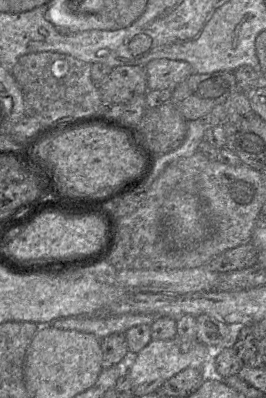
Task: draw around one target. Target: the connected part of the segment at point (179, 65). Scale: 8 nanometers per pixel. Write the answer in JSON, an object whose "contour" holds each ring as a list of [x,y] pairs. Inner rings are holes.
{"contour":[[[154,59],[146,66],[149,90],[174,90],[178,84],[194,73],[191,65],[182,60]]]}

